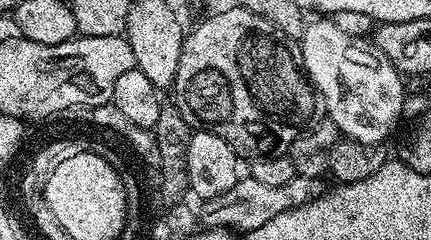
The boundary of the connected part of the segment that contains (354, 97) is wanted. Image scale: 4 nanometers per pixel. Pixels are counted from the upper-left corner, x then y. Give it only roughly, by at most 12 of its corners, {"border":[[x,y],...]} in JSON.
{"border":[[331,18],[299,38],[301,67],[342,137],[386,143],[402,73]]}

